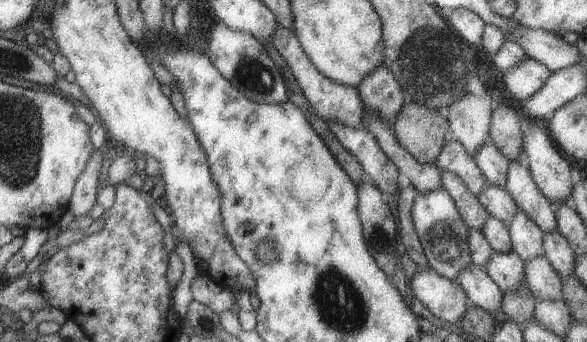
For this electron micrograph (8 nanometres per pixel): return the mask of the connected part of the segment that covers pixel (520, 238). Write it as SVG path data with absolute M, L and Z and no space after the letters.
M521 210L507 225L512 251L523 261L543 256L542 235L544 234Z

